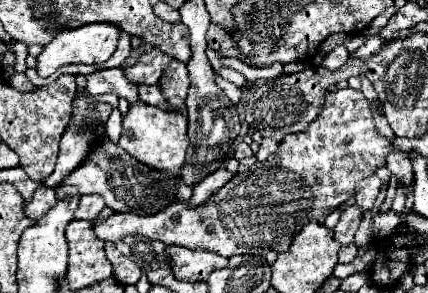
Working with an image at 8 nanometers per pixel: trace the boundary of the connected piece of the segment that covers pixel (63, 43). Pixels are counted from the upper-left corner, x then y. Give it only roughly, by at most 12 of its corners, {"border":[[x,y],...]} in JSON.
{"border":[[88,24],[60,32],[38,56],[38,74],[64,64],[102,64],[120,28]]}

